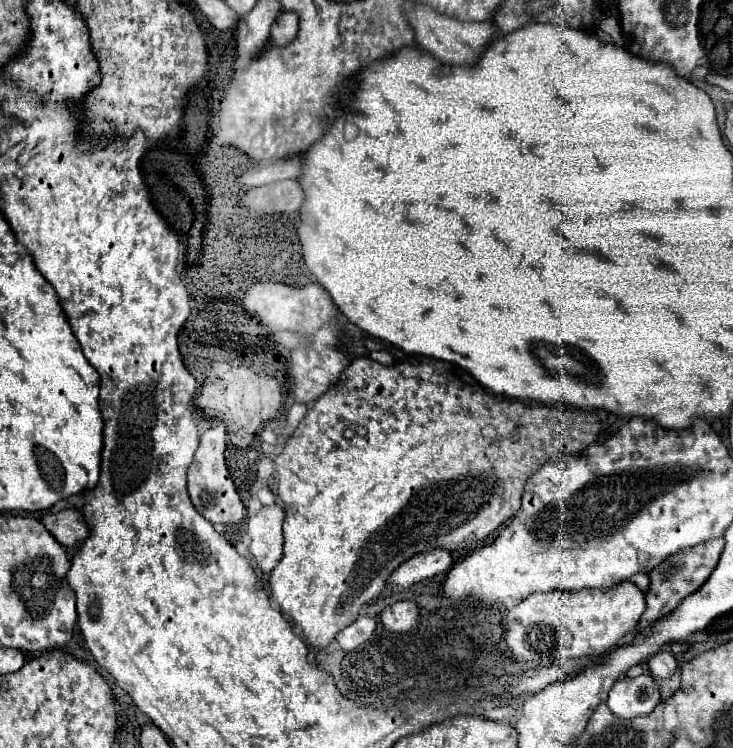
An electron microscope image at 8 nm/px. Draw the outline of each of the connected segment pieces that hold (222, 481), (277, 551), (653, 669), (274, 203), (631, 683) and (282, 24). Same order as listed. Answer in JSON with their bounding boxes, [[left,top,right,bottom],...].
[[187,422,245,524],[247,504,285,576],[647,648,677,680],[239,180,301,214],[607,674,661,718],[271,10,299,46]]

